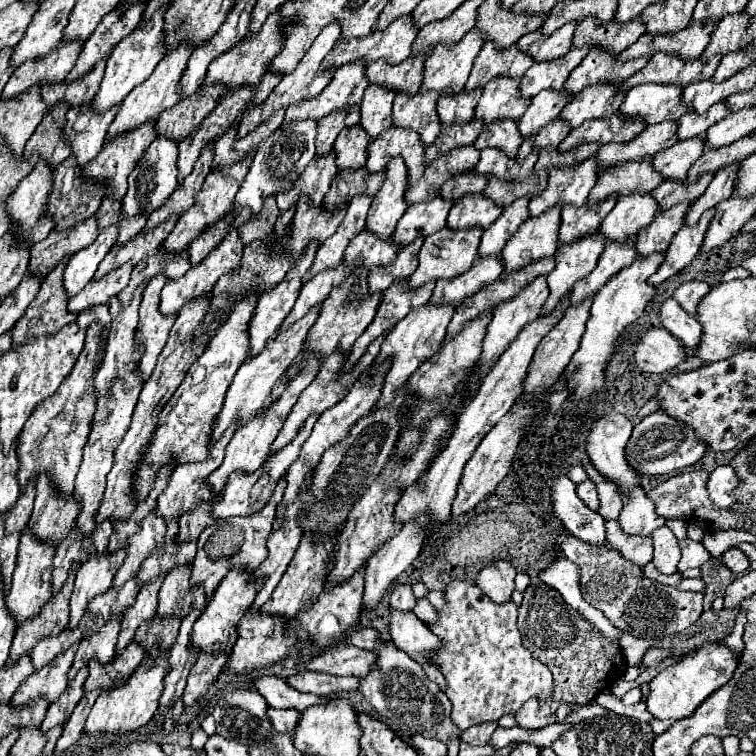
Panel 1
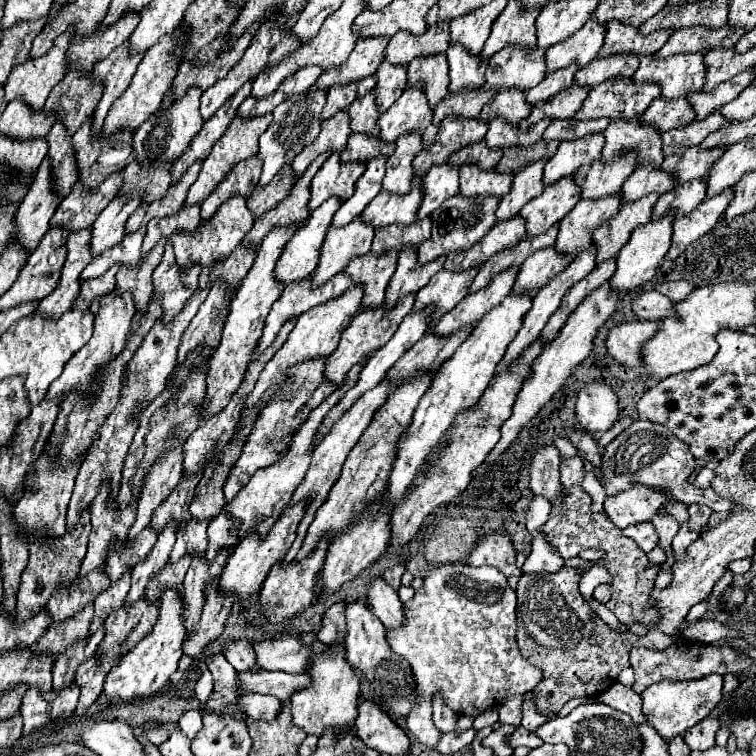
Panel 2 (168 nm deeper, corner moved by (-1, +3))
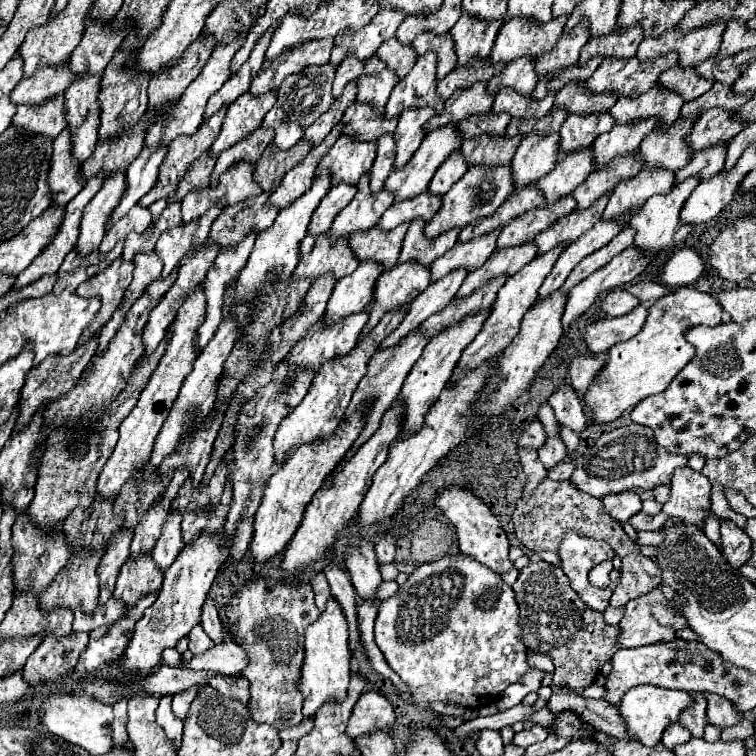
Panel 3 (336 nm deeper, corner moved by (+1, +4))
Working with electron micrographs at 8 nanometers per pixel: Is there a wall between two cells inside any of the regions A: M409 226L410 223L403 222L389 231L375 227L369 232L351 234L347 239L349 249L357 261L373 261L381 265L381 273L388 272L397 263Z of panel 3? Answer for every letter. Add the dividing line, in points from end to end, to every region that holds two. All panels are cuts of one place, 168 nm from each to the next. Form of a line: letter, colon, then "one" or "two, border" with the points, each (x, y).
A: one

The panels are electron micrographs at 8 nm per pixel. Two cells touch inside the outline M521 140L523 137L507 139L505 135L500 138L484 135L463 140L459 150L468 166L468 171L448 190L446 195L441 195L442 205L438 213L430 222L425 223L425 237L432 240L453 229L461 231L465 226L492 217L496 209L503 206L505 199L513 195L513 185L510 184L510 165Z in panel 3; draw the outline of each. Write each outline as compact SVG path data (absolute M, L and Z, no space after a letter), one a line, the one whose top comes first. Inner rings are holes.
M484 135L463 140L459 150L468 167L510 166L521 140L520 136L507 139L505 135L500 138Z
M510 166L468 167L468 171L462 178L448 190L446 195L441 195L442 205L438 213L432 217L430 222L425 223L425 237L439 237L450 230L462 230L465 226L483 221L484 218L492 217L492 214L503 206L505 199L513 195L513 185L510 184Z

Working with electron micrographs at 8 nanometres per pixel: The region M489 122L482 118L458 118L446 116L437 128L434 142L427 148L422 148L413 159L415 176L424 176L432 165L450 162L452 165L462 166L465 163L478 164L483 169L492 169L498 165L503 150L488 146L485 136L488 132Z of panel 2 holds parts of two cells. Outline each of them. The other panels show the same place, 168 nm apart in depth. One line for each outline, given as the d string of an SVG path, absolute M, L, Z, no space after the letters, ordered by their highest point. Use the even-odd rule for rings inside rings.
M446 116L437 128L434 142L422 148L413 159L415 176L424 176L432 165L449 162L449 157L470 143L479 143L488 132L489 122L482 118Z
M483 138L479 143L470 143L454 151L449 157L449 162L456 166L475 163L483 169L492 169L498 165L502 154L502 149L488 146L486 139Z

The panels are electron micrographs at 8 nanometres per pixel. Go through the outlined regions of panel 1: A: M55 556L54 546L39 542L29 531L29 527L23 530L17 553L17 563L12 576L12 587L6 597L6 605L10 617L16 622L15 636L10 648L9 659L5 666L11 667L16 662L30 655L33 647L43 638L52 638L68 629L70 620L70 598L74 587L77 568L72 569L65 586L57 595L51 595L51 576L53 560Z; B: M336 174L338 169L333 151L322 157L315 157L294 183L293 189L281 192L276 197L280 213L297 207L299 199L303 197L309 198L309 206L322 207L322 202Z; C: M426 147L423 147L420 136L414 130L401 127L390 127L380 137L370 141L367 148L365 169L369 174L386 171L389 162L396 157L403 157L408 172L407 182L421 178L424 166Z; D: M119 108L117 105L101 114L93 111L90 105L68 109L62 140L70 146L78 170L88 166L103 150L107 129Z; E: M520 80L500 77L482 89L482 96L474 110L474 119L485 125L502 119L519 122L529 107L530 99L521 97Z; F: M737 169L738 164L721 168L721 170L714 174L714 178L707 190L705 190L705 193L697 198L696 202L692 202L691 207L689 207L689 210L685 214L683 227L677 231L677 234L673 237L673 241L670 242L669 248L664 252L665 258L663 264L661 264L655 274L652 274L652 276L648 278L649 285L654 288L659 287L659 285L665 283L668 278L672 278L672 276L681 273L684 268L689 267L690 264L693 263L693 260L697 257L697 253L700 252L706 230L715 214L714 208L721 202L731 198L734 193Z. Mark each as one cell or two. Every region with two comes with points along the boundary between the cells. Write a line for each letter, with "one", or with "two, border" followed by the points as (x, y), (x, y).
A: two, border (52, 596), (35, 617), (31, 617), (17, 626)
B: one
C: one
D: one
E: one
F: two, border (713, 209), (707, 209), (694, 224), (684, 225)

